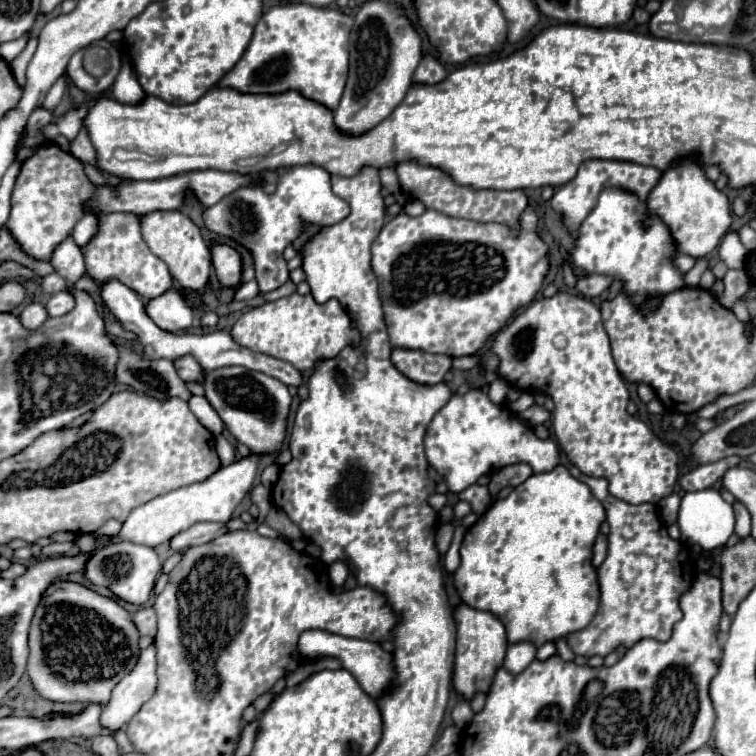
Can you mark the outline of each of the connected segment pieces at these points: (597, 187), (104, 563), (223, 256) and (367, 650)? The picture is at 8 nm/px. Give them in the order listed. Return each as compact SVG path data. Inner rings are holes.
M590 159L584 161L578 167L578 173L572 181L568 181L566 185L562 185L554 197L552 197L552 207L562 213L564 225L570 231L572 237L578 235L578 225L586 219L586 213L590 213L590 209L594 209L594 201L598 201L598 193L606 187L622 187L622 189L630 189L634 191L642 201L648 197L650 189L658 183L658 177L662 173L656 167L646 167L646 165L638 165L638 163L630 163L630 161L602 161L602 159Z
M90 537L84 539L84 543L80 543L78 547L82 553L90 553L90 557L86 561L84 579L88 579L92 585L104 585L116 597L124 599L126 603L134 603L134 605L144 605L150 599L156 577L162 571L162 563L152 547L130 543L130 541L120 541L120 543L110 543L98 551L94 551Z
M214 245L212 261L214 261L218 281L226 287L236 289L240 285L240 275L242 275L242 263L238 253L228 245Z
M310 629L304 631L298 639L298 653L308 659L308 661L316 661L322 657L334 657L342 663L344 669L348 669L356 681L360 683L360 687L374 699L380 697L394 679L394 669L392 669L392 655L386 653L378 643L372 641L364 641L364 639L352 639L352 637L342 637L336 633L328 633L328 631L320 631L320 629Z

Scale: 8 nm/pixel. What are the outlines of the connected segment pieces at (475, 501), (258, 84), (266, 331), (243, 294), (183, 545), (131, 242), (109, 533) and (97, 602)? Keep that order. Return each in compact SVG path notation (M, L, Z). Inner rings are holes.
M472 485L458 494L459 500L464 500L470 503L472 511L476 515L482 515L490 505L492 505L492 495L488 491L488 487L482 485Z
M284 3L268 9L254 29L254 37L246 47L242 59L226 73L218 87L232 87L242 93L280 93L288 89L296 89L308 99L314 99L330 109L336 109L346 85L348 75L348 37L354 19L338 9L328 7L312 7L306 3Z
M292 293L276 301L268 301L260 307L246 311L234 323L230 335L238 345L252 349L256 353L288 361L298 371L314 369L318 361L336 357L348 345L350 347L360 345L358 329L354 327L346 309L336 299L318 305L312 295L298 295L298 293Z
M252 279L252 281L248 281L248 283L244 283L240 289L236 289L234 291L234 301L246 301L246 299L252 299L252 297L256 297L258 295L258 283Z
M196 523L190 529L178 533L176 537L172 537L170 547L174 551L182 551L188 549L192 545L204 545L214 541L216 537L220 537L222 533L228 533L226 523Z
M108 213L98 217L98 229L84 247L86 273L96 283L104 285L110 279L118 279L134 293L142 295L146 301L160 297L162 293L176 289L174 277L168 271L168 265L158 259L140 235L140 219L134 213Z
M112 519L112 521L108 521L100 531L96 531L96 533L92 533L92 535L94 535L94 539L98 539L98 537L116 537L118 531L120 531L120 527L122 527L122 523L116 521L116 519Z
M52 583L30 627L30 681L50 701L106 703L114 685L136 665L138 639L130 613L114 599L102 597L80 583Z

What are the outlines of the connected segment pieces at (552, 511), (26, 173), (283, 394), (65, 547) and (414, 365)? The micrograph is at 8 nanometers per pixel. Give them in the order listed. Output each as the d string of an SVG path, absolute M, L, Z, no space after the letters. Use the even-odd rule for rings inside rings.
M558 465L550 473L532 475L506 499L498 499L476 525L468 529L460 549L462 563L454 573L460 599L474 609L494 613L504 623L510 643L530 641L540 647L552 639L584 629L592 621L600 599L596 569L590 559L594 539L604 519L602 503L584 483L574 479L564 465Z
M56 145L38 149L22 163L12 193L12 213L6 223L8 233L36 261L48 261L58 243L62 243L84 217L84 203L94 195L96 187L84 175L82 163Z
M236 365L236 367L222 367L206 373L204 389L206 389L206 399L216 409L230 435L238 443L246 445L250 453L274 455L282 449L286 439L286 429L288 429L290 405L292 405L288 387L282 385L282 381Z
M50 543L42 549L42 555L44 557L60 557L60 555L66 555L72 551L72 545L70 543Z
M394 349L392 363L396 369L406 375L410 381L420 385L436 385L442 381L446 371L452 367L452 357L448 355L432 355L426 351L410 351L410 349Z

